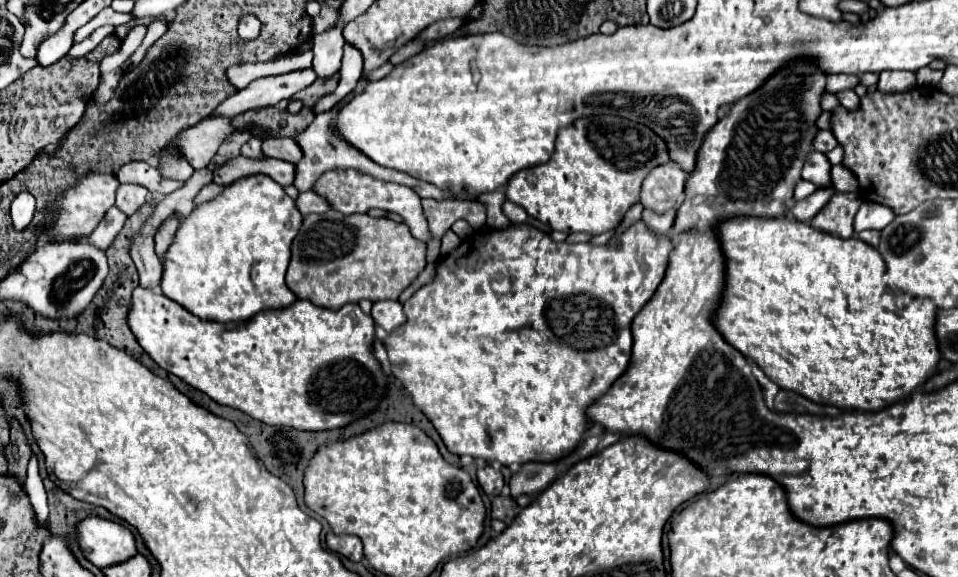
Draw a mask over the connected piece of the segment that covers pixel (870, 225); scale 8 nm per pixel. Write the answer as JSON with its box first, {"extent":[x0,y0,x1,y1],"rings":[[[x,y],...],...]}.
{"extent":[854,202,894,234],"rings":[[[862,202],[854,218],[854,232],[858,234],[862,230],[882,230],[892,220],[894,220],[894,212],[890,208],[872,202]]]}

